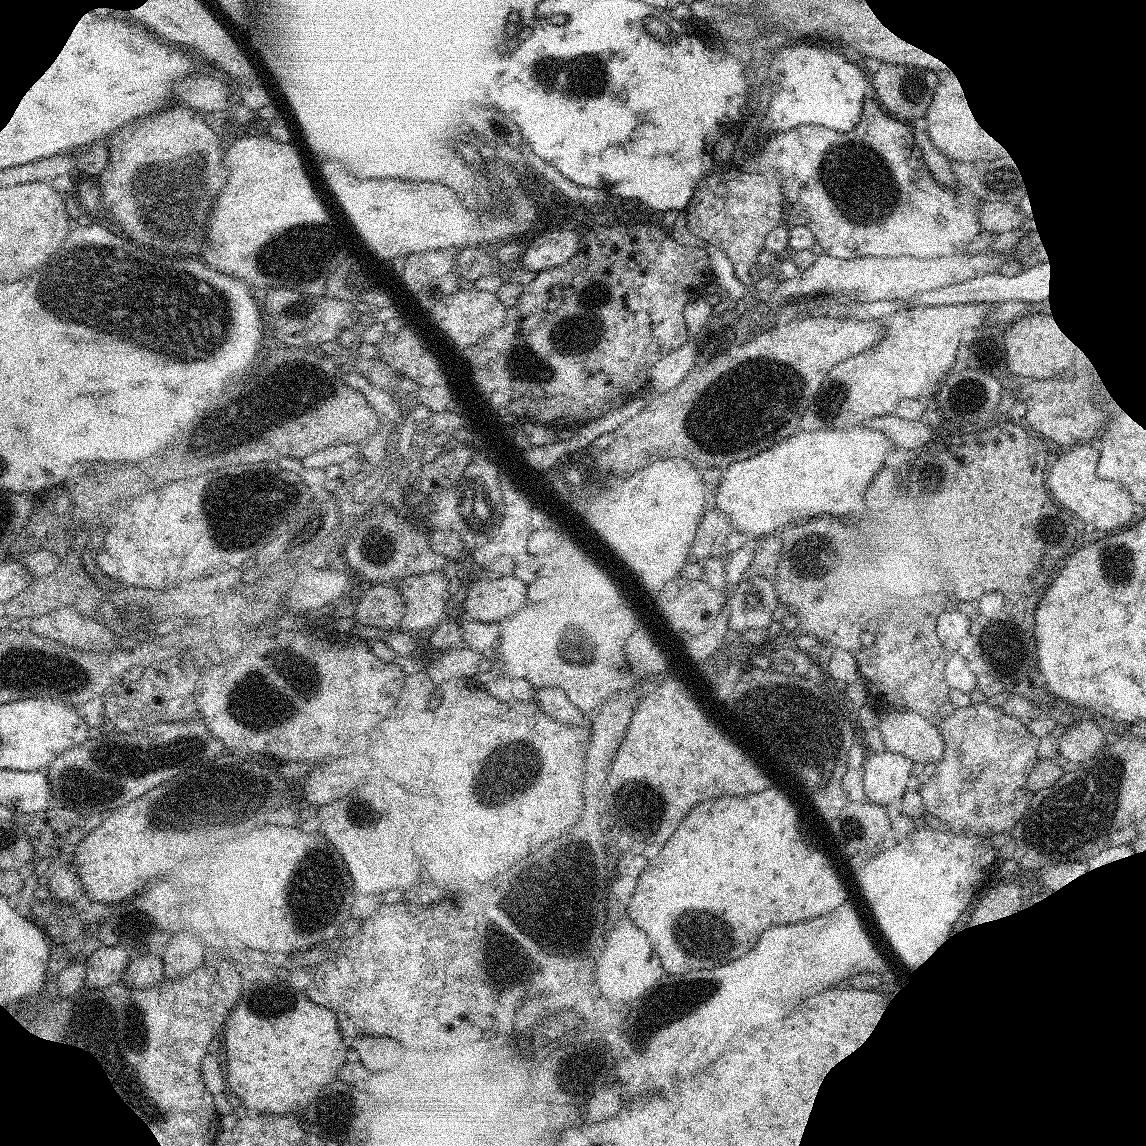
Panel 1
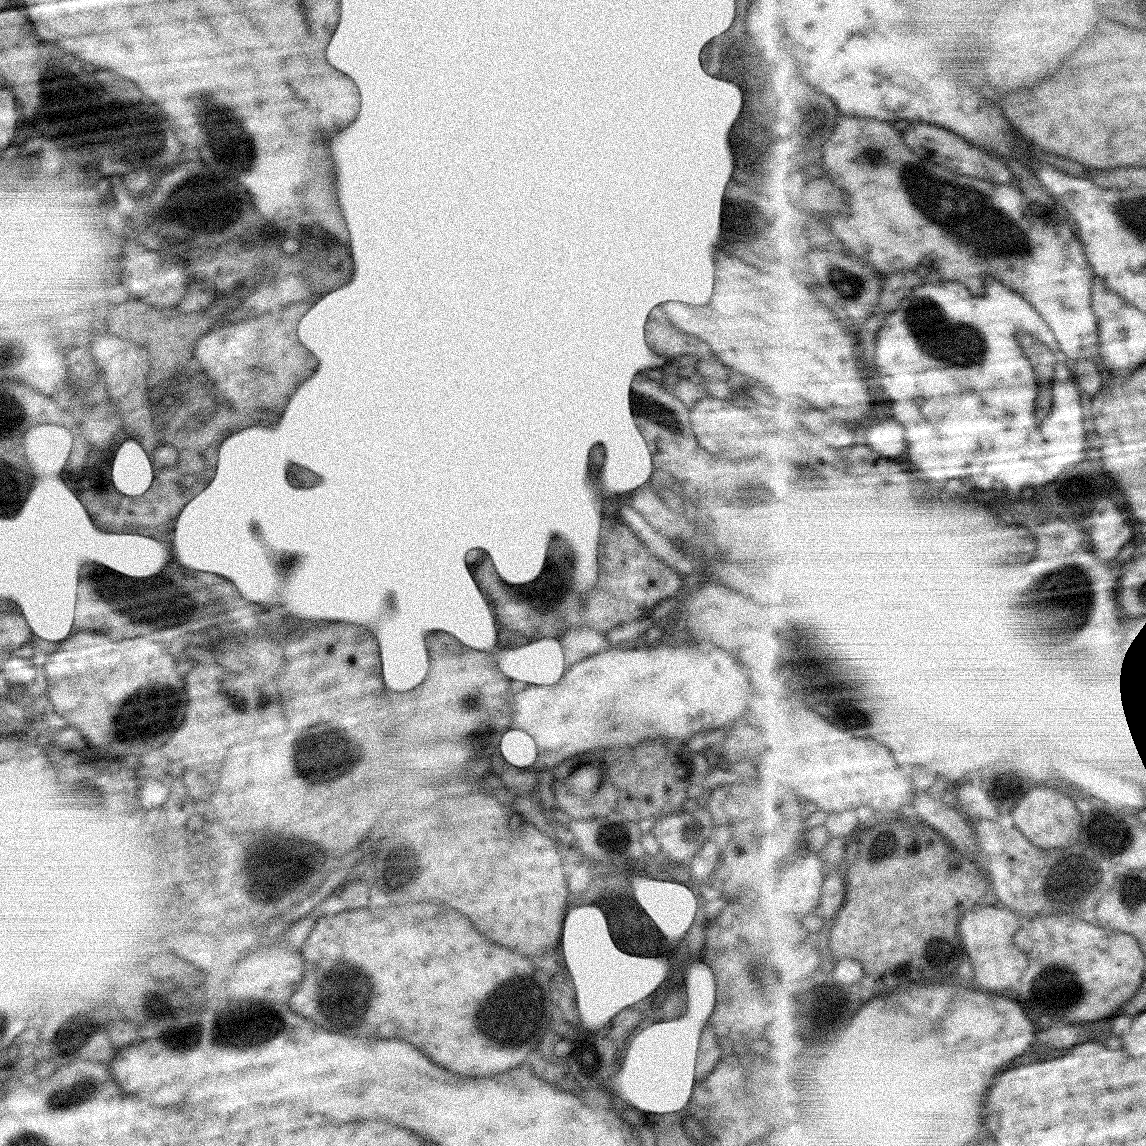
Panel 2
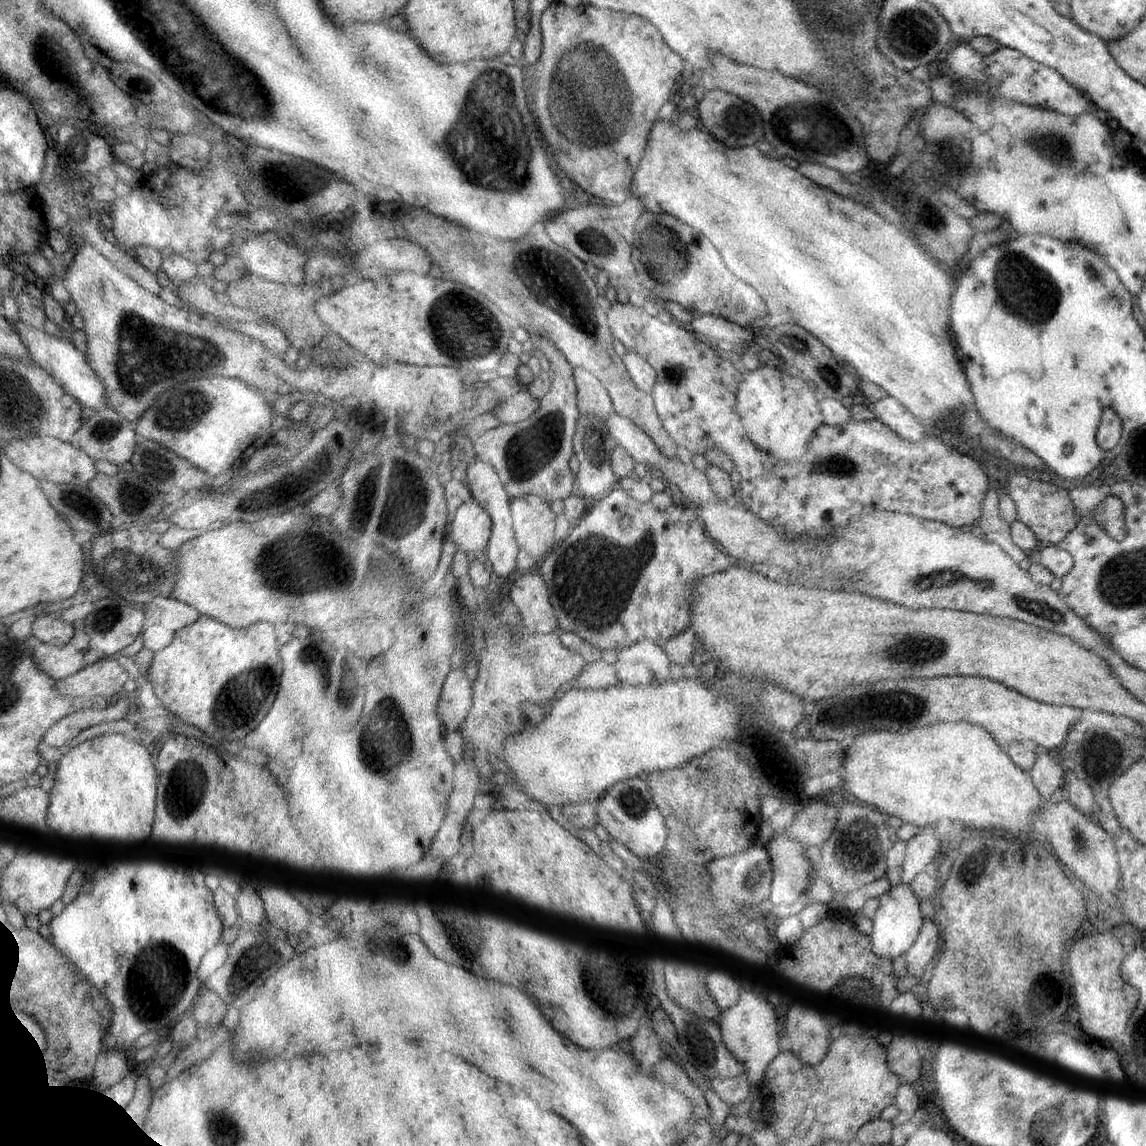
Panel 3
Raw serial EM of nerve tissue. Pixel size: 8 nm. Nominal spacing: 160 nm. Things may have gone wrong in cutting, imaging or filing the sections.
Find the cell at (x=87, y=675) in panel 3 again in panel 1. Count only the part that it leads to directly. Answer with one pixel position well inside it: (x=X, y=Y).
(x=184, y=956)

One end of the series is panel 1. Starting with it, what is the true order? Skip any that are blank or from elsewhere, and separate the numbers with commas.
1, 2, 3

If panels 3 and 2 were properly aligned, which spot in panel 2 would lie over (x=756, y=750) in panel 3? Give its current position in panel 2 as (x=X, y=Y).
(x=701, y=734)

